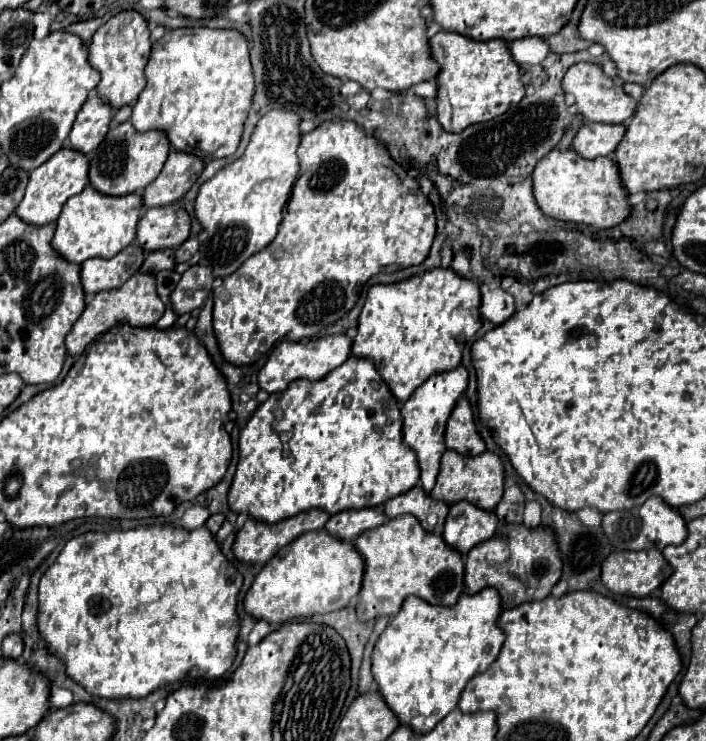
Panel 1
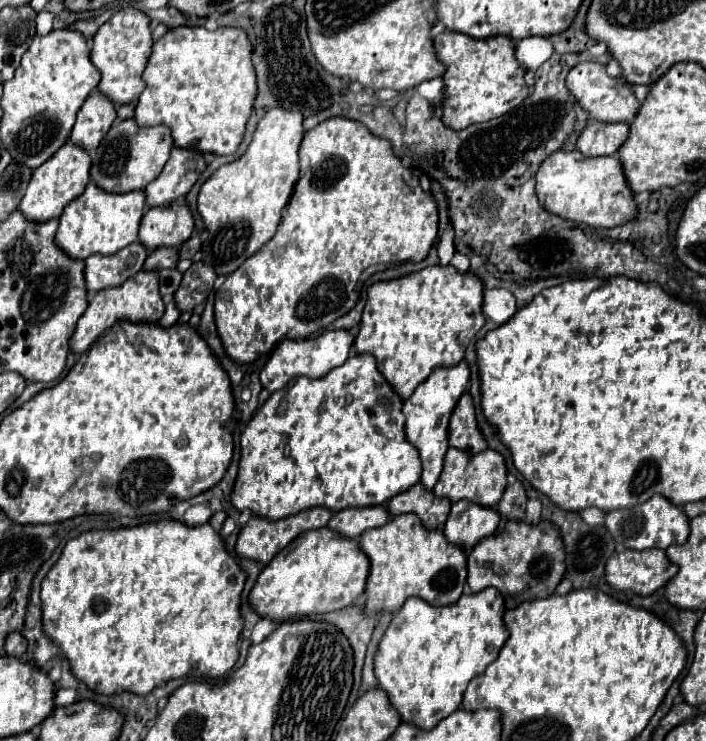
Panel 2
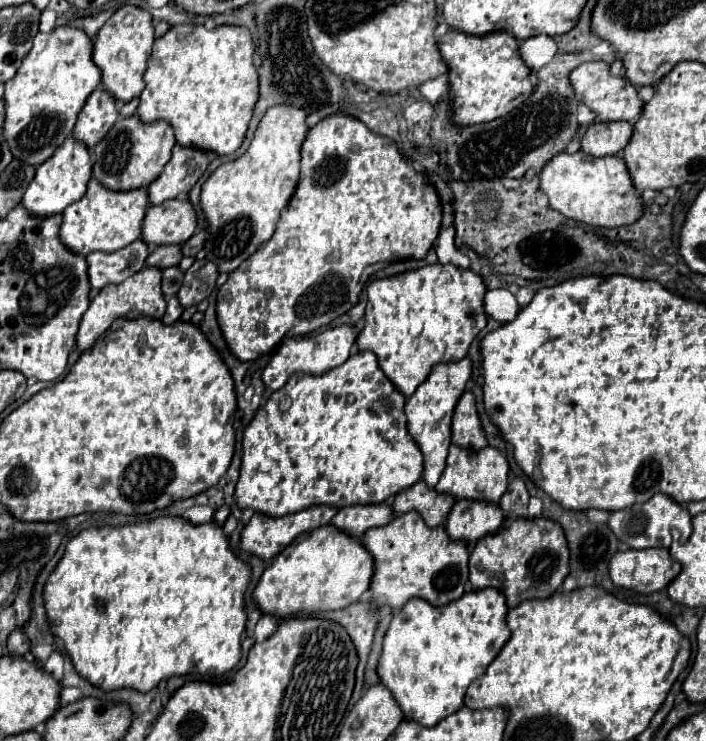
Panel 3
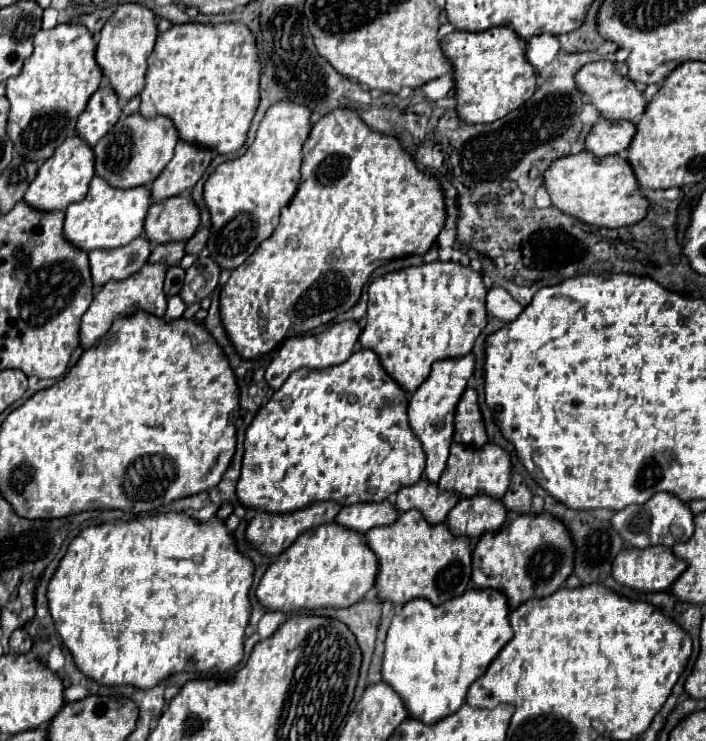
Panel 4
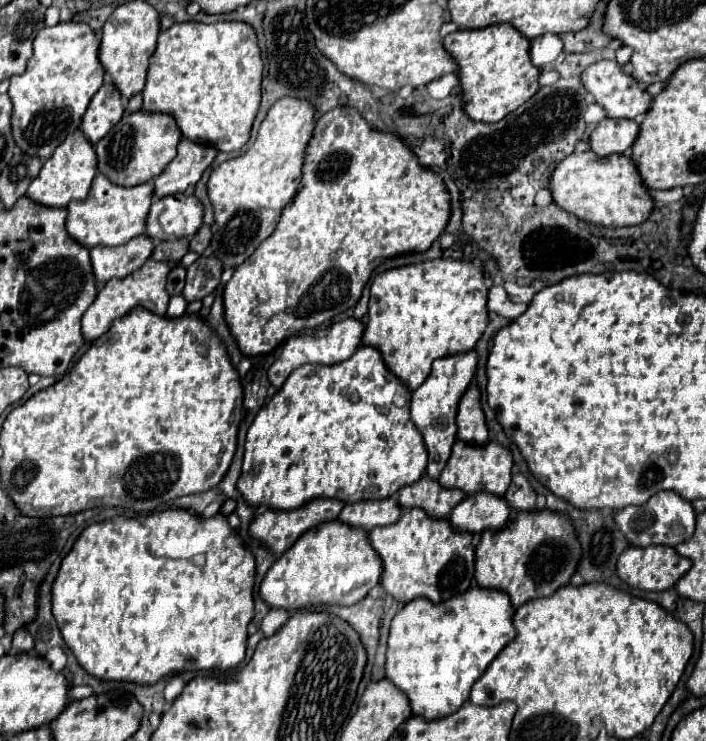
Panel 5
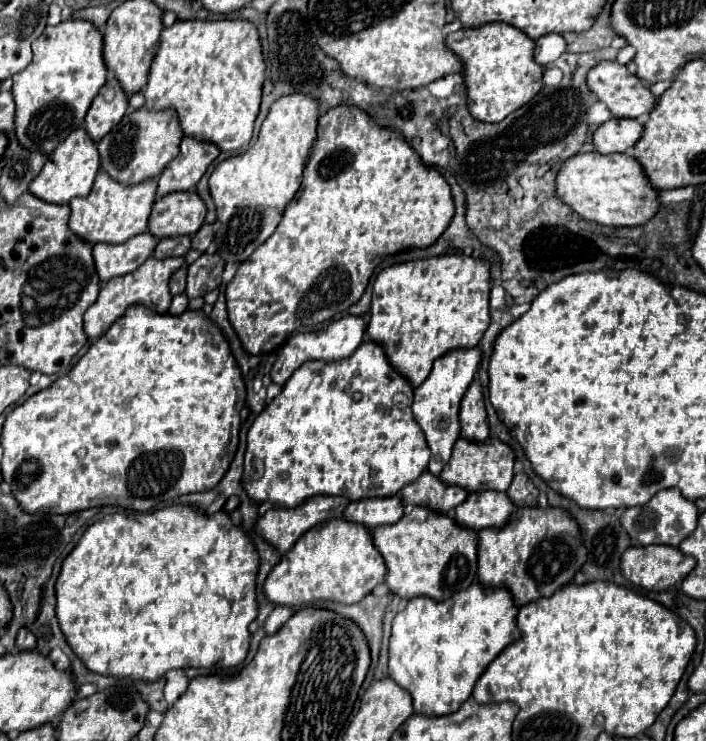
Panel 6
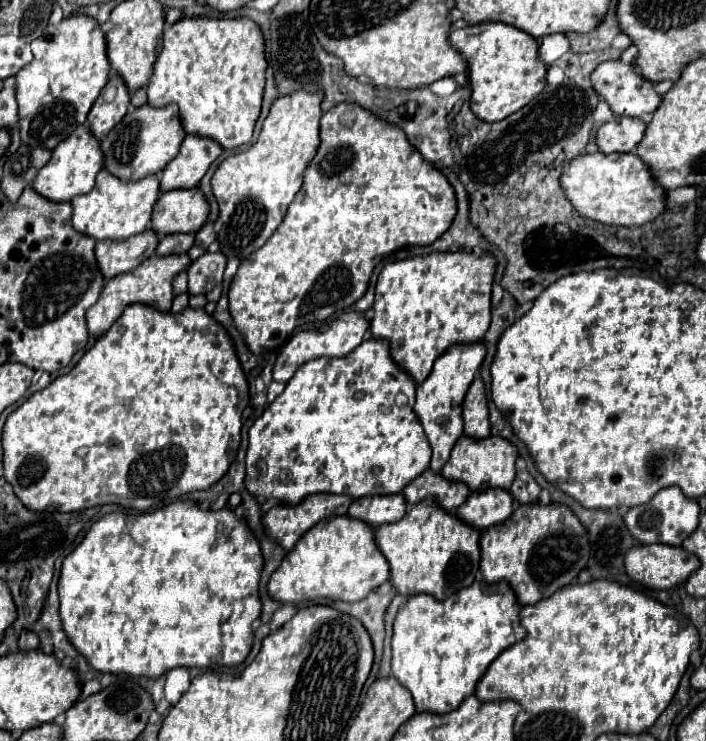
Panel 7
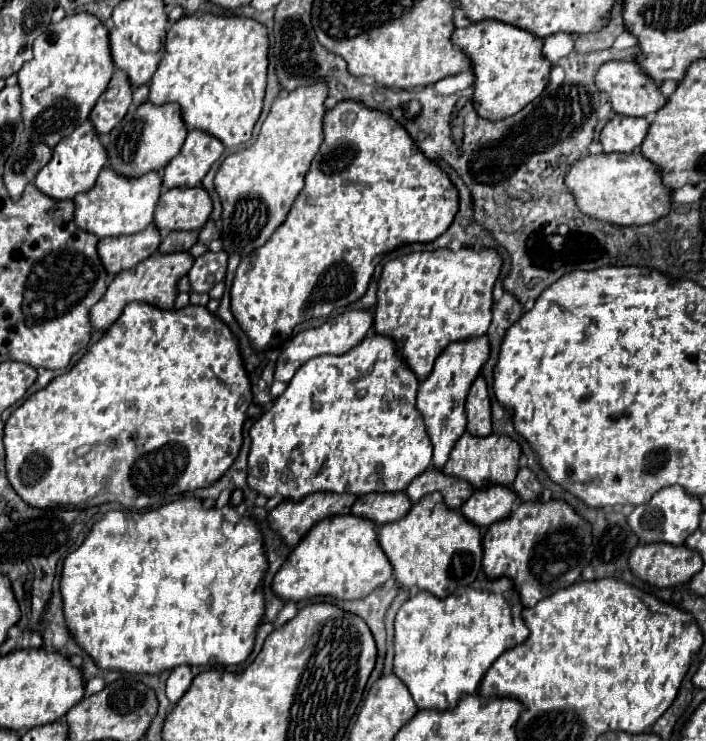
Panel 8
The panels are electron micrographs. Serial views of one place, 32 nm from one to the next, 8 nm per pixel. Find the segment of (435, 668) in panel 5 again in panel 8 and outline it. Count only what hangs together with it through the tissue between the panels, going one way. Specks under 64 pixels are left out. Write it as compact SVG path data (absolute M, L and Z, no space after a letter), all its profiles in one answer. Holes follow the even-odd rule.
M496 578L494 586L472 586L464 590L460 596L448 596L444 600L436 596L428 596L428 592L418 592L410 596L396 614L394 620L394 674L410 688L410 694L418 706L418 710L448 710L460 700L462 694L474 694L484 678L486 670L494 664L494 660L506 650L522 644L530 630L522 618L522 602L520 594L514 588L510 578Z

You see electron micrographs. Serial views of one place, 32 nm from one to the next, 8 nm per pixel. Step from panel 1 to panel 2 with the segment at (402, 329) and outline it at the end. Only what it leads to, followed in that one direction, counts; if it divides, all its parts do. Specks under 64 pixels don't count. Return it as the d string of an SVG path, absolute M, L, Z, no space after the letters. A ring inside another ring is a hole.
M428 266L420 272L406 274L402 278L374 282L368 288L368 300L362 314L362 326L354 340L358 354L376 356L378 370L390 382L390 386L402 396L410 398L418 384L422 384L436 366L454 366L464 358L464 350L478 330L486 324L482 314L482 290L484 284L476 274L458 272L454 266Z

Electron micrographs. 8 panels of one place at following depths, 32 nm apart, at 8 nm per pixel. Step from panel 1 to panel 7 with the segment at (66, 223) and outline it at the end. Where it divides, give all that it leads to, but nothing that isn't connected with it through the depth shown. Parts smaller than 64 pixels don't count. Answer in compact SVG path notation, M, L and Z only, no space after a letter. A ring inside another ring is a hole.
M106 168L100 170L96 186L82 196L72 198L72 224L78 232L92 236L96 240L124 240L128 236L140 234L148 228L152 218L152 208L160 196L160 180L156 174L146 176L144 180L124 182L110 174Z

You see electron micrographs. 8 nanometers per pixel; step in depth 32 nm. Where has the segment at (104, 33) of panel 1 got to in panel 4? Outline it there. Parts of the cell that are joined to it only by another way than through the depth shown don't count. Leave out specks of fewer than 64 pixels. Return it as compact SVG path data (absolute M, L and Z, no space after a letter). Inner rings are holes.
M122 4L116 12L108 18L100 32L96 60L108 76L112 88L118 92L120 98L130 100L132 96L140 94L144 88L144 74L146 74L146 60L154 50L154 42L158 38L156 28L156 14L144 4Z

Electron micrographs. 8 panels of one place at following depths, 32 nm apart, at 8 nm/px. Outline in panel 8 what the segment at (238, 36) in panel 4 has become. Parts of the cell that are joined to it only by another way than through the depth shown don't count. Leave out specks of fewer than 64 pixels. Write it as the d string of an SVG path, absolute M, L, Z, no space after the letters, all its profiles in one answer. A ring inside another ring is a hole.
M194 12L182 16L168 28L166 54L150 80L150 102L166 104L178 102L188 130L204 130L218 136L226 146L238 146L250 140L252 128L260 118L266 74L268 74L268 30L264 24L246 16L216 16L208 12Z

